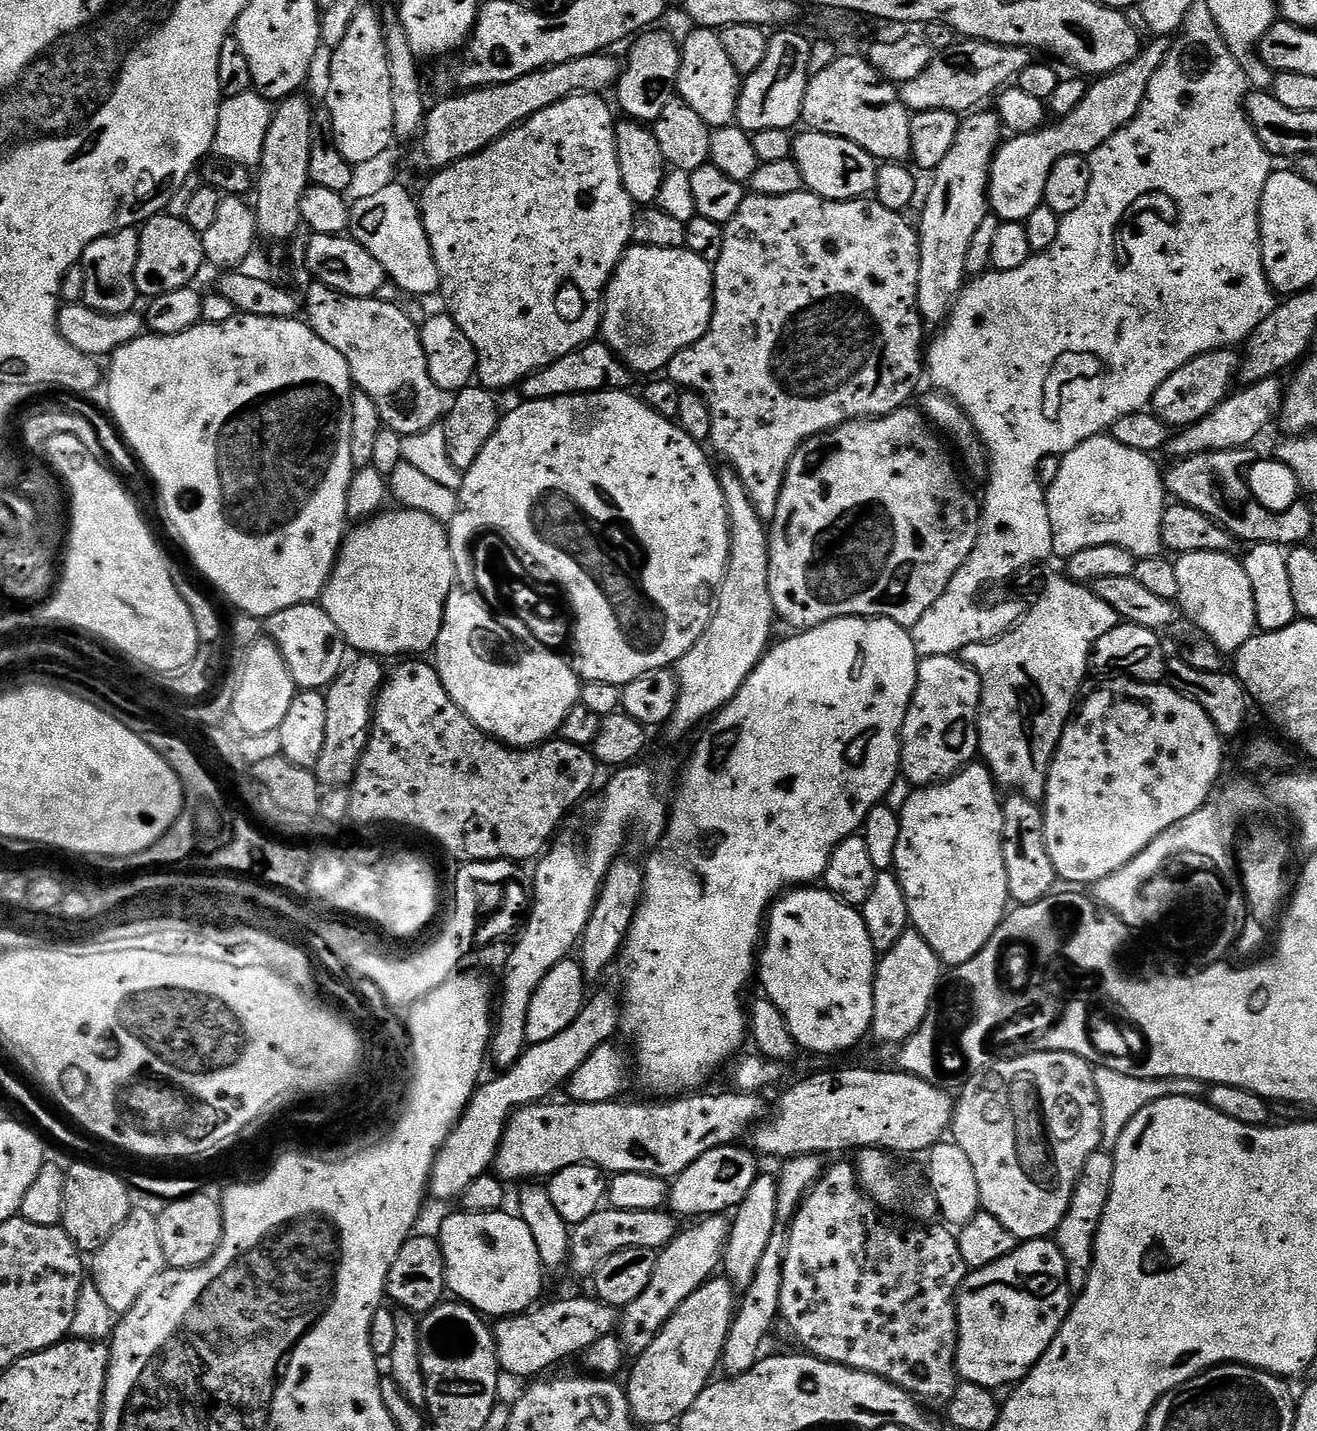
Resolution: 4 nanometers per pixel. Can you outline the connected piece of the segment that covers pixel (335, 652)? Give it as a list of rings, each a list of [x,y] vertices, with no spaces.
[[[319,603],[290,606],[290,610],[278,610],[278,614],[270,614],[263,621],[263,635],[278,646],[282,658],[286,658],[286,666],[294,678],[297,689],[324,690],[334,683],[336,677],[344,671],[346,645],[338,626],[326,614]]]

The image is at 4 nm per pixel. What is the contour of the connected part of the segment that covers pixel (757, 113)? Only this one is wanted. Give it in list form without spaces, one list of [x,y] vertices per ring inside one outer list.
[[[776,30],[769,35],[766,59],[743,81],[735,123],[751,134],[758,130],[789,130],[801,123],[802,102],[808,85],[812,40],[796,30]]]

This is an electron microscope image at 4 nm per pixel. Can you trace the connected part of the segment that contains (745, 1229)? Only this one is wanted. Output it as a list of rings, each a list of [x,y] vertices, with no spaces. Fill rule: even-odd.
[[[761,1174],[756,1177],[754,1186],[746,1198],[734,1209],[731,1217],[730,1238],[724,1247],[723,1275],[731,1282],[737,1293],[743,1294],[754,1282],[754,1274],[758,1271],[758,1265],[762,1262],[762,1254],[766,1254],[766,1245],[770,1242],[770,1234],[774,1234],[774,1226],[778,1222],[778,1186],[775,1175]]]

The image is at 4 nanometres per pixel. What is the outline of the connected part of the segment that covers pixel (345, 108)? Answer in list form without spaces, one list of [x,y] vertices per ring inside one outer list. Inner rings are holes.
[[[371,6],[358,10],[346,38],[331,49],[326,107],[332,123],[332,141],[351,165],[367,162],[394,144],[394,105],[390,102],[390,70],[386,67],[386,42],[381,13]]]

